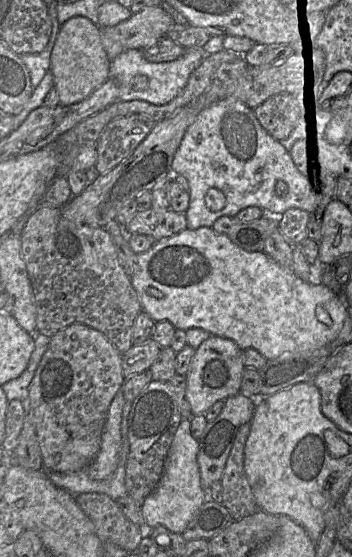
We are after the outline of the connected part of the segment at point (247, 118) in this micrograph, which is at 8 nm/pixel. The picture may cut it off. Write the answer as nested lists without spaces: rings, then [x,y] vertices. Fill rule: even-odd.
[[[223,99],[204,108],[188,127],[182,142],[174,156],[171,171],[172,176],[181,175],[189,184],[189,207],[185,212],[187,228],[194,230],[200,227],[211,227],[222,216],[234,217],[246,207],[255,206],[263,211],[263,215],[278,217],[288,209],[301,209],[310,214],[323,214],[326,206],[335,198],[318,190],[310,181],[305,179],[292,165],[288,152],[297,139],[303,139],[306,131],[315,126],[316,116],[295,116],[290,134],[285,140],[275,141],[260,126],[252,109],[236,99]],[[278,181],[287,185],[285,196],[278,196],[275,187]],[[210,188],[221,190],[226,197],[223,209],[212,212],[205,204],[205,196]]]

